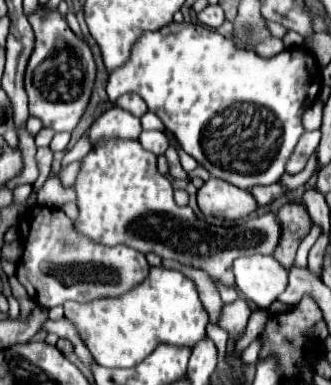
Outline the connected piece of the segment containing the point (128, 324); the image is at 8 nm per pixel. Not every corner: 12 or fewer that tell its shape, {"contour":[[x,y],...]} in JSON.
{"contour":[[151,267],[119,299],[69,301],[99,365],[193,349],[207,311],[179,271]]}

